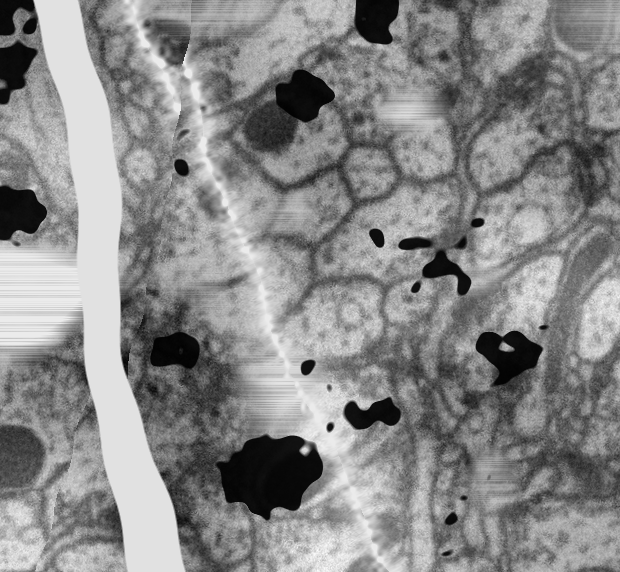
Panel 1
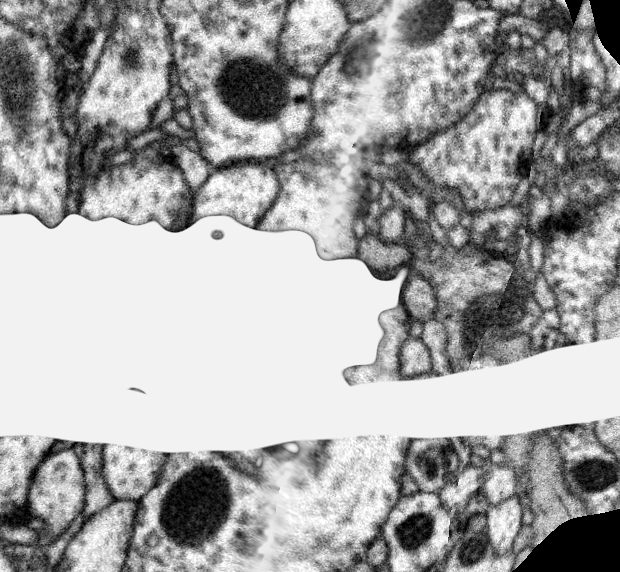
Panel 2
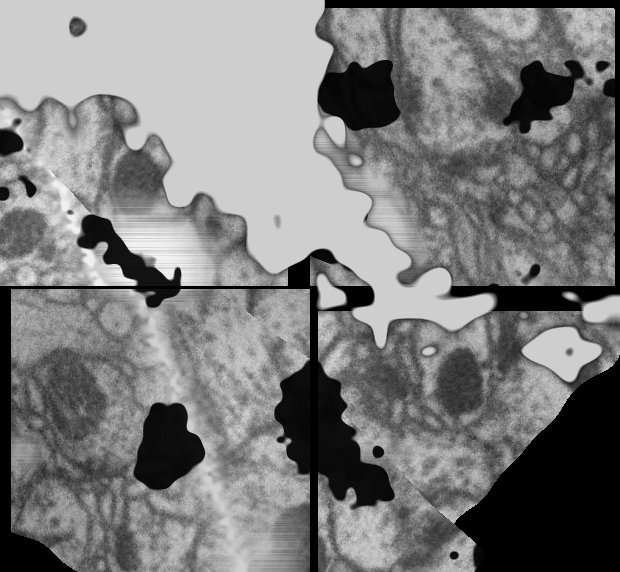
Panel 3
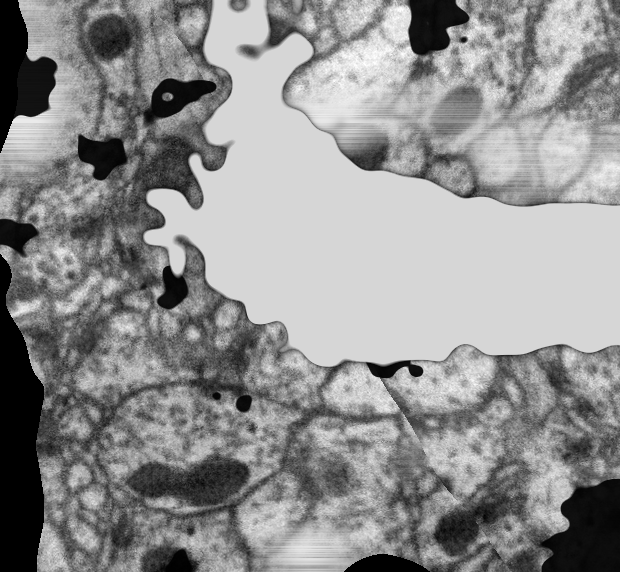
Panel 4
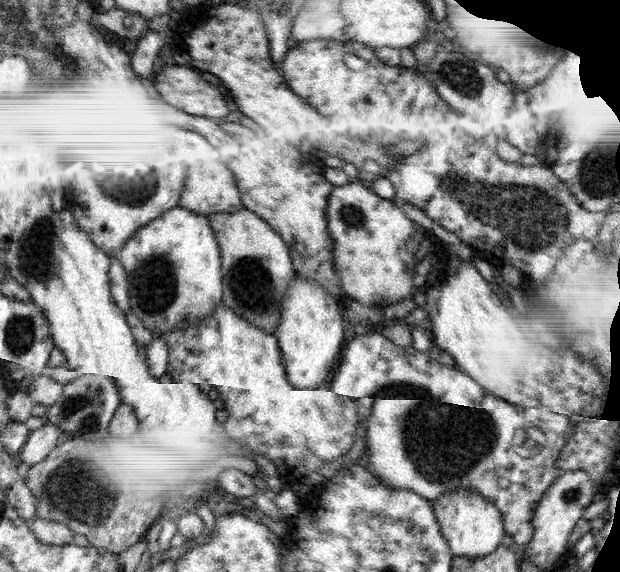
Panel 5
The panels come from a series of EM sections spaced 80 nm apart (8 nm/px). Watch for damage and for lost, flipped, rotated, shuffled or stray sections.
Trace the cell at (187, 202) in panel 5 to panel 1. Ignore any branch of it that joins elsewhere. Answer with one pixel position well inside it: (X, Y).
(369, 171)

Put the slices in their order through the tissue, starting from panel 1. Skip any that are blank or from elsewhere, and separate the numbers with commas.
1, 3, 4, 2, 5

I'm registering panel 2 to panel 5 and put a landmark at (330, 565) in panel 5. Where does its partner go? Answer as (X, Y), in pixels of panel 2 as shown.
(422, 95)

